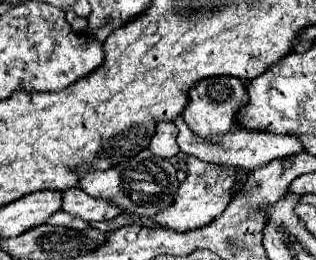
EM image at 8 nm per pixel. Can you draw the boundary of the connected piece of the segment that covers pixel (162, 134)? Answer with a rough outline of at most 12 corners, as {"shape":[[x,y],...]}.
{"shape":[[158,124],[148,148],[156,156],[174,158],[176,124]]}

